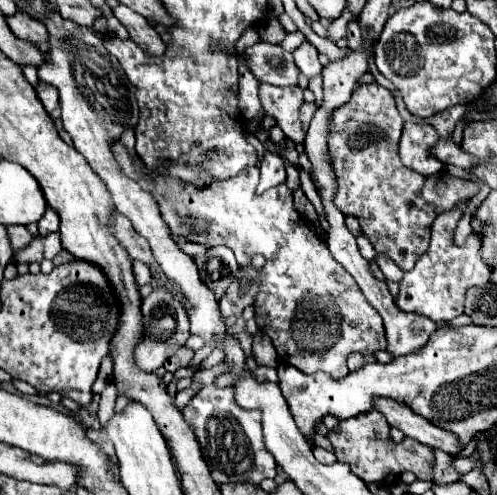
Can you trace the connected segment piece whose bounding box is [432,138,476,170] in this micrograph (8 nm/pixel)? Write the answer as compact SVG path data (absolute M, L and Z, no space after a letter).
M440 138L438 144L432 148L432 154L434 154L440 162L458 166L458 168L462 168L462 170L474 168L474 162L476 162L474 156L470 156L468 152L462 152L462 148L456 146L456 144L452 142L452 138L446 138L446 140Z

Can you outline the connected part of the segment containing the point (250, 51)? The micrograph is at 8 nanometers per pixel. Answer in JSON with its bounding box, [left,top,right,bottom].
[242,42,298,86]

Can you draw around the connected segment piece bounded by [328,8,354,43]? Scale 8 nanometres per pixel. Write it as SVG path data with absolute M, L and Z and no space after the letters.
M345 8L341 16L333 20L328 26L328 30L330 30L330 41L336 43L338 40L346 37L348 22L352 22L352 20L354 20L352 14Z

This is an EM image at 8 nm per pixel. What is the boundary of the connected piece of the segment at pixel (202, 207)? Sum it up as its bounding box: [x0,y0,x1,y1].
[112,140,386,378]

